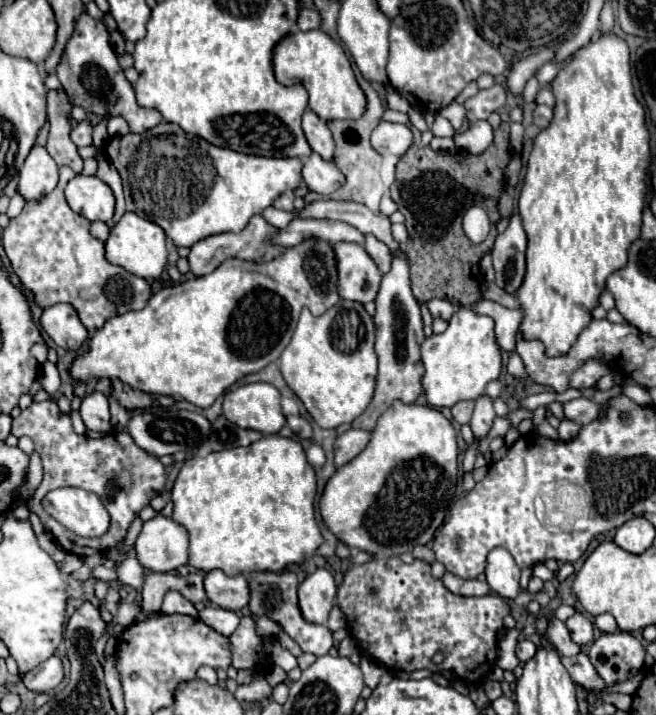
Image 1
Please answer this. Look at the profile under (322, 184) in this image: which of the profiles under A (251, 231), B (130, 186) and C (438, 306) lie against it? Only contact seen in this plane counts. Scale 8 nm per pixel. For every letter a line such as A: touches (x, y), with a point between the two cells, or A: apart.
A: apart
B: touches (300, 171)
C: apart

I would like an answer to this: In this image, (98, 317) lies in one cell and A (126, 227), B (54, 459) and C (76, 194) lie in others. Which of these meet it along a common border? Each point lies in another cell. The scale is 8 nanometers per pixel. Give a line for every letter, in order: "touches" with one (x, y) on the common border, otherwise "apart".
A: touches (122, 266)
B: apart
C: touches (68, 203)

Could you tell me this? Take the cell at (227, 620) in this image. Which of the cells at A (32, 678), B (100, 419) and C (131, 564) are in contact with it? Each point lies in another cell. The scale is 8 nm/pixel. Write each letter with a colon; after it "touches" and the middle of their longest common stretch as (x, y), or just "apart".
A: apart
B: apart
C: apart

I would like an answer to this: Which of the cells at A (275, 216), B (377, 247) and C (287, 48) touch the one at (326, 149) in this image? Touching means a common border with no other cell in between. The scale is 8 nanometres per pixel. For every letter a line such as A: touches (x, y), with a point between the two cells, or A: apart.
A: apart
B: apart
C: touches (317, 114)

